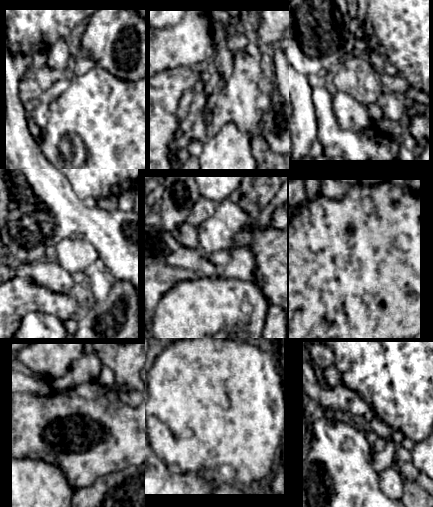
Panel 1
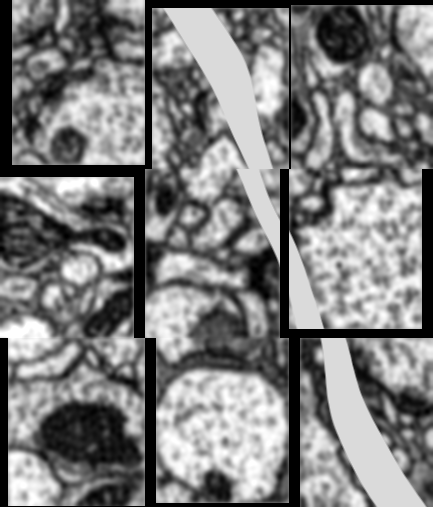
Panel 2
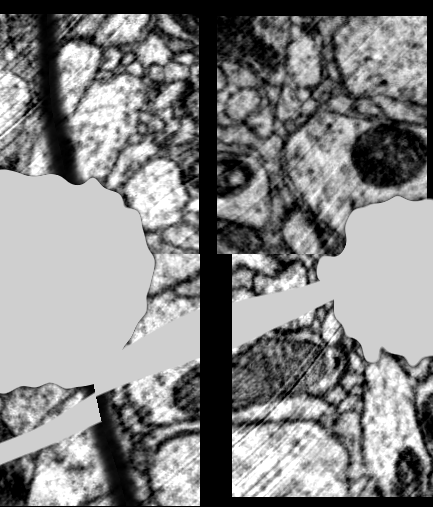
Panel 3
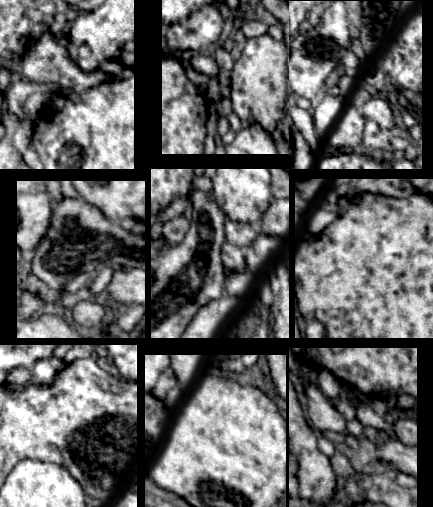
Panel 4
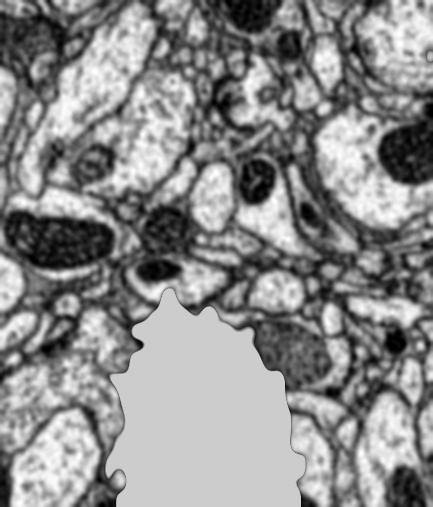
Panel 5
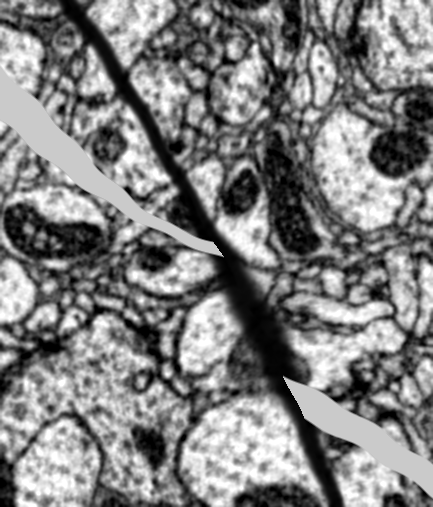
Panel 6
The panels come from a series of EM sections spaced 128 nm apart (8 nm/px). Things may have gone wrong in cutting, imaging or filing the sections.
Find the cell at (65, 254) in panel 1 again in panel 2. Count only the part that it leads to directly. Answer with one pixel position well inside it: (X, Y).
(79, 271)

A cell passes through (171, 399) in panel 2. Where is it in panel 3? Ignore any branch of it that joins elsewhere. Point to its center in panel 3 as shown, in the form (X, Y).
(272, 492)

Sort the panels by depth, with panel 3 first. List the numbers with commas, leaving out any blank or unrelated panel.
3, 5, 6, 4, 2, 1

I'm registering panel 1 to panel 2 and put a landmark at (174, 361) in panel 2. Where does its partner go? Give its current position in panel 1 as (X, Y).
(176, 344)

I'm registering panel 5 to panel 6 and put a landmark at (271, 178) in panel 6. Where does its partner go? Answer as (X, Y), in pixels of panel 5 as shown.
(283, 174)

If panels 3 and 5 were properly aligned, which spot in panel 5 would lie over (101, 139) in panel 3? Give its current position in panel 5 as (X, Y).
(160, 138)

